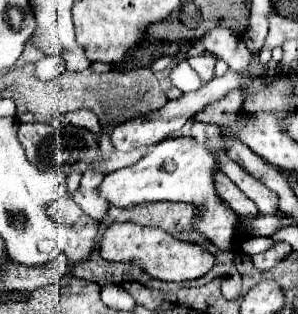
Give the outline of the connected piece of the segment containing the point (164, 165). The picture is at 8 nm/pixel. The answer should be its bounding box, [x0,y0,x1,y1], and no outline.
[97,138,237,250]

